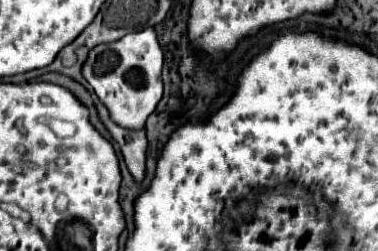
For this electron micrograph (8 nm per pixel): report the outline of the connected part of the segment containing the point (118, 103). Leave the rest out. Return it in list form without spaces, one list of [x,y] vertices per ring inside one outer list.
[[[152,27],[130,33],[114,43],[104,43],[104,45],[96,45],[88,51],[88,59],[82,65],[82,75],[84,79],[92,85],[92,89],[96,91],[98,99],[106,105],[110,119],[124,127],[124,129],[144,129],[144,123],[148,119],[148,115],[156,109],[158,101],[162,99],[162,47],[156,39],[156,31]]]

